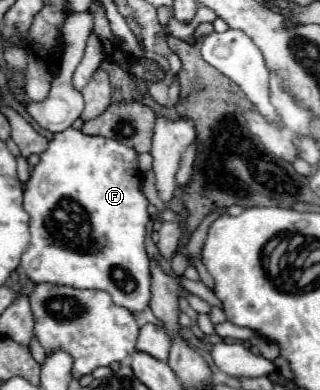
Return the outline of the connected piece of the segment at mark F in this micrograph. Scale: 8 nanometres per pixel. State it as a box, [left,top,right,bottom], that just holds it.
[20,127,152,313]

